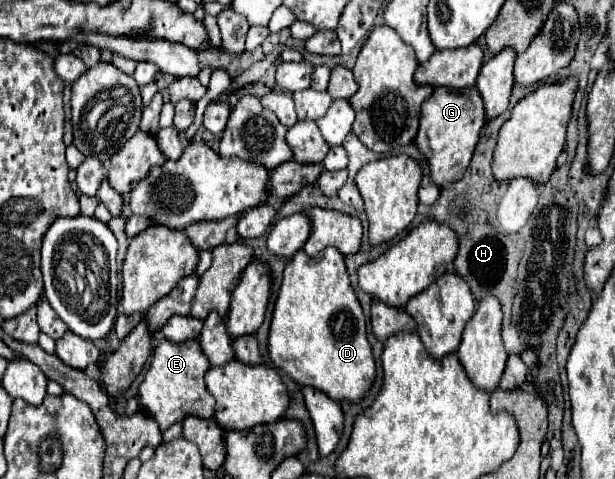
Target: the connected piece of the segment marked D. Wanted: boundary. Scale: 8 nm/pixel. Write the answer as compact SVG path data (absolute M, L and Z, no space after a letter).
M326 248L316 258L298 250L286 264L268 332L268 356L276 368L304 386L304 404L316 432L318 452L328 456L336 448L344 426L338 402L362 400L376 376L366 340L366 318L350 286L344 256L336 248Z

